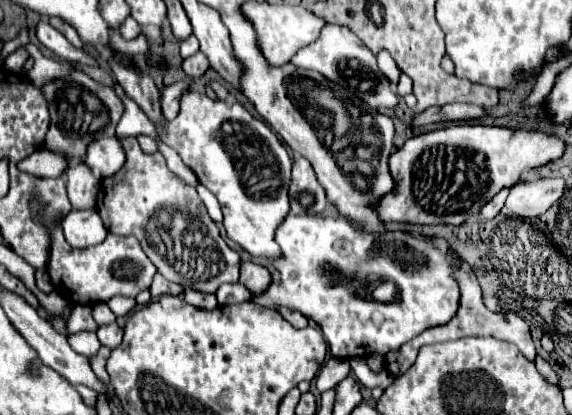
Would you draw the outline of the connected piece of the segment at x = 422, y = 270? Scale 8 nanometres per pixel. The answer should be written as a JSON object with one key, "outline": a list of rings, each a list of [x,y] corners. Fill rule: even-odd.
{"outline":[[[287,215],[287,219],[281,223],[281,227],[275,233],[275,241],[279,243],[285,255],[283,259],[273,263],[281,273],[281,283],[273,283],[267,293],[255,295],[253,301],[267,307],[297,309],[307,319],[313,319],[323,331],[333,357],[351,359],[351,357],[367,357],[371,353],[385,355],[389,351],[399,349],[403,343],[411,341],[421,331],[451,321],[459,309],[459,283],[455,281],[455,267],[451,263],[451,259],[455,259],[455,251],[449,247],[449,243],[445,243],[445,239],[439,239],[439,253],[435,253],[429,261],[417,261],[419,267],[415,271],[403,269],[397,259],[375,253],[373,235],[365,235],[357,231],[351,223],[333,217]],[[329,269],[333,269],[335,273],[343,273],[345,279],[333,281],[333,277],[327,273]],[[385,281],[393,281],[397,287],[397,299],[391,303],[381,303],[371,297],[371,291]]]}

